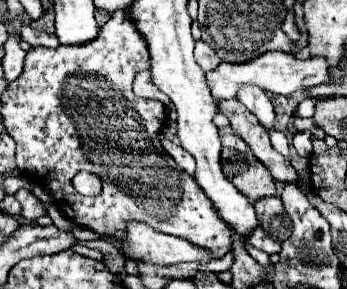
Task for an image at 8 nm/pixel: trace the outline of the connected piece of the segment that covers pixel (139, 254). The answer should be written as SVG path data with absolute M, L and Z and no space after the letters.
M131 222L127 238L123 240L125 256L149 264L177 264L177 262L209 262L213 254L201 246L153 230L151 226Z

